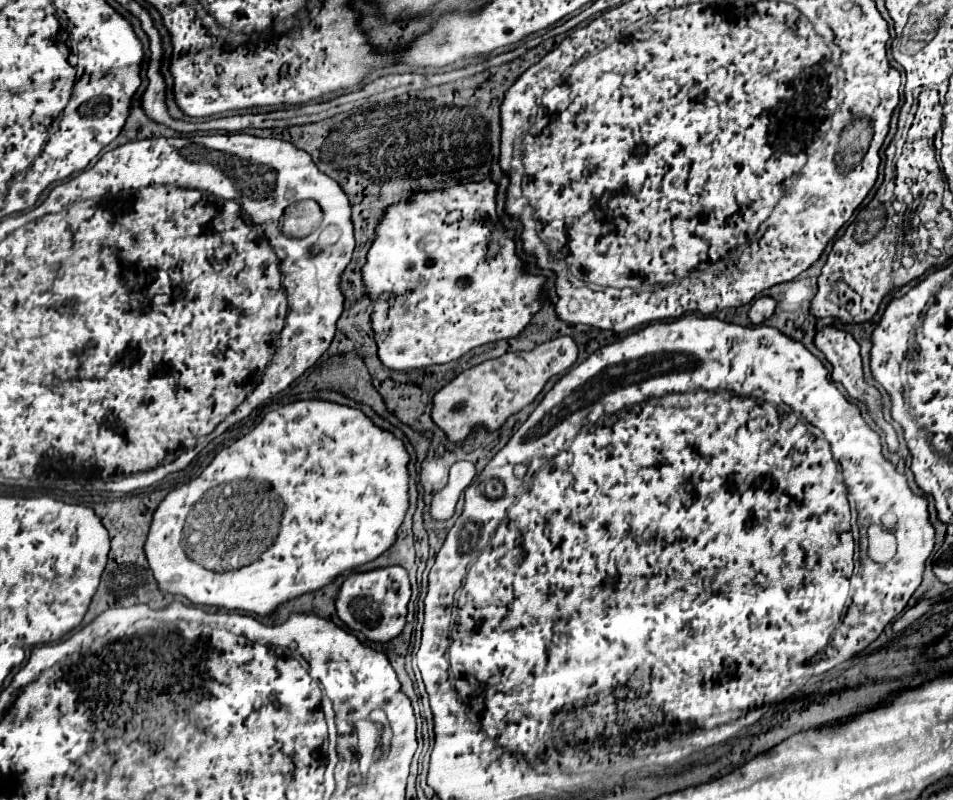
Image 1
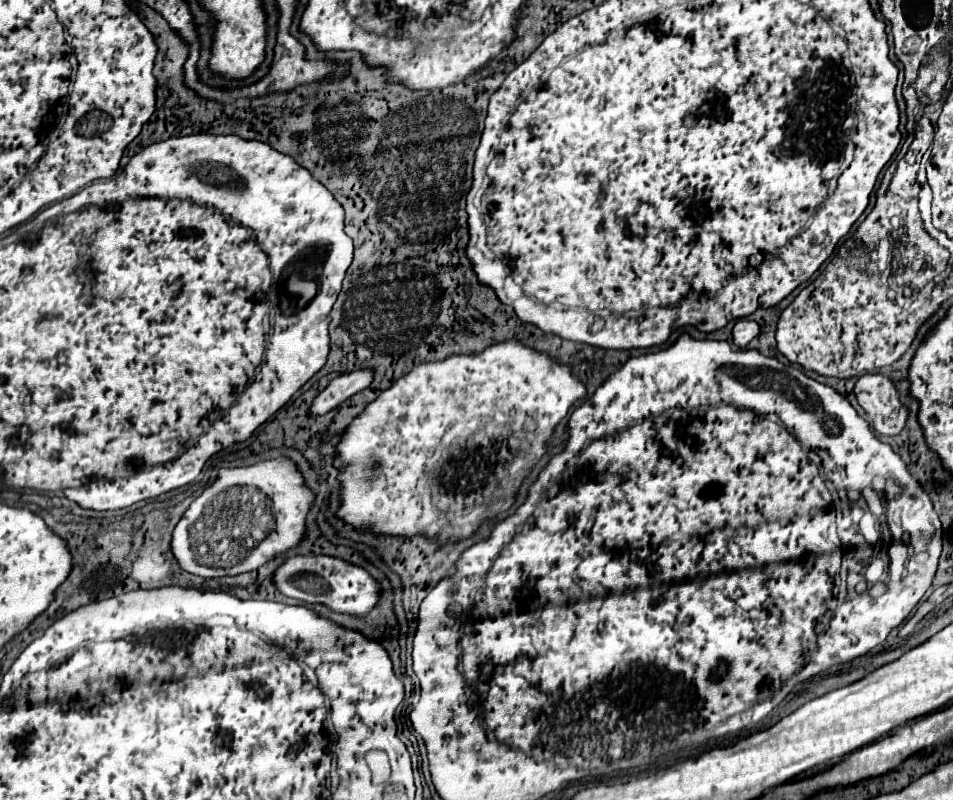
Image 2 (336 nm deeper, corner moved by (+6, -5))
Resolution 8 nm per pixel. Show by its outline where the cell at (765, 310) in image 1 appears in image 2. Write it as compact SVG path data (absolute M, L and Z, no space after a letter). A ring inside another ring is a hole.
M739 319L733 327L733 343L737 347L747 347L759 335L759 325L751 319Z

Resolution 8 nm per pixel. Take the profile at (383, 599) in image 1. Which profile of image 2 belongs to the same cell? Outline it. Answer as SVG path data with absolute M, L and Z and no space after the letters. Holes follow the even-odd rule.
M327 555L291 557L285 565L281 565L275 571L273 583L283 595L291 599L299 599L309 605L325 605L335 613L347 613L355 617L369 615L383 597L383 587L371 573L367 573L359 565L347 563L343 559L327 557Z

